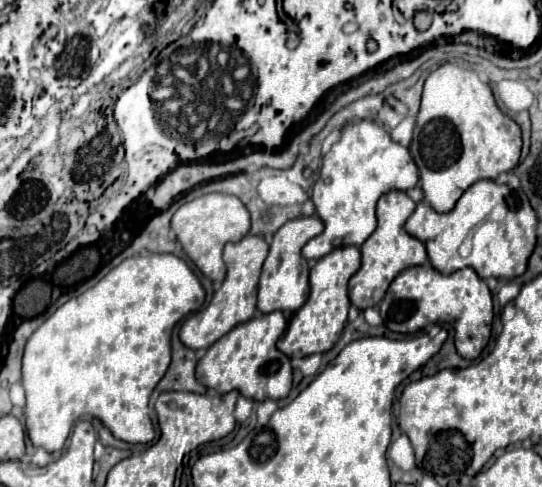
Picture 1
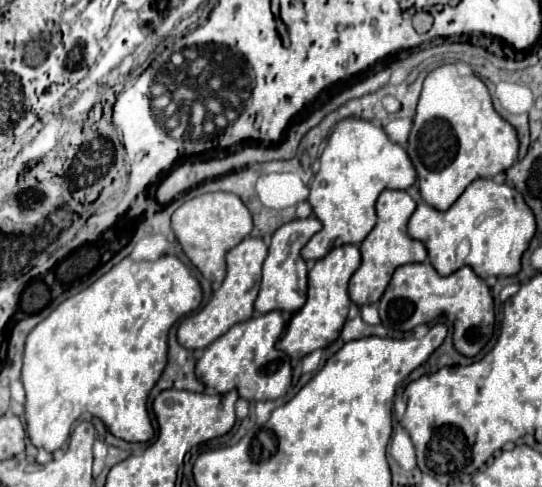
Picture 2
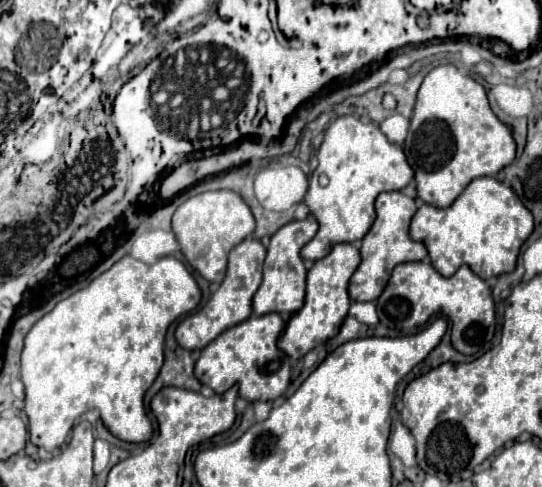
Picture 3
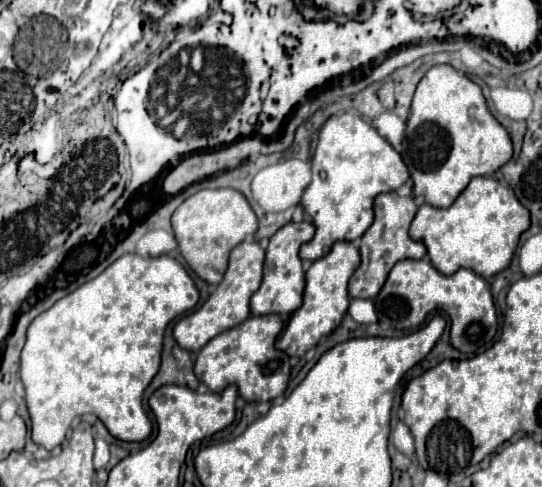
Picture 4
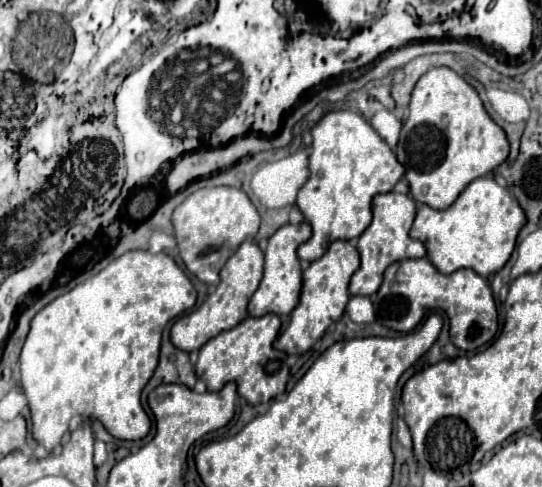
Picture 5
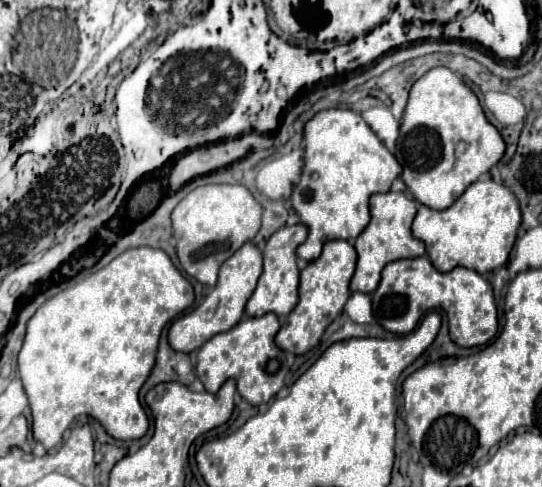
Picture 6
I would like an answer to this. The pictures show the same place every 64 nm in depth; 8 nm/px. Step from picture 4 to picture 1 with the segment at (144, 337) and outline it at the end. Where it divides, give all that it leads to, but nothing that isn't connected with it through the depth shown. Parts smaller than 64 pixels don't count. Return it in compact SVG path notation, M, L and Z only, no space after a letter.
M174 254L126 258L96 286L62 304L26 342L22 360L22 384L26 388L26 430L34 446L48 452L64 448L74 422L82 414L94 414L124 442L146 444L154 440L148 416L148 400L170 366L172 328L204 304L204 288L194 272Z

